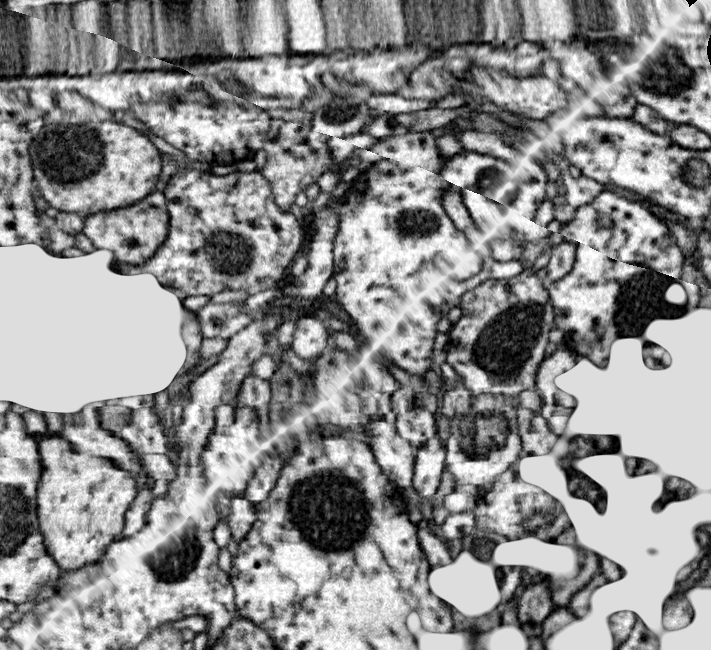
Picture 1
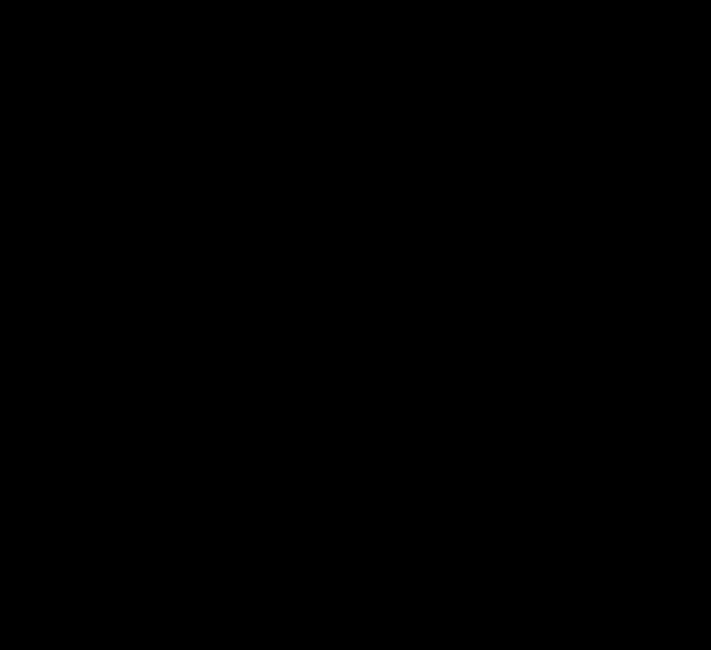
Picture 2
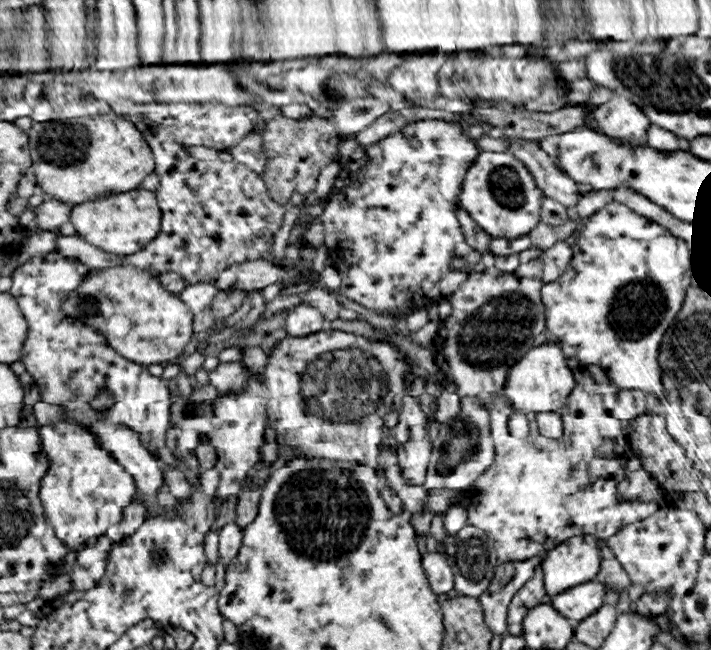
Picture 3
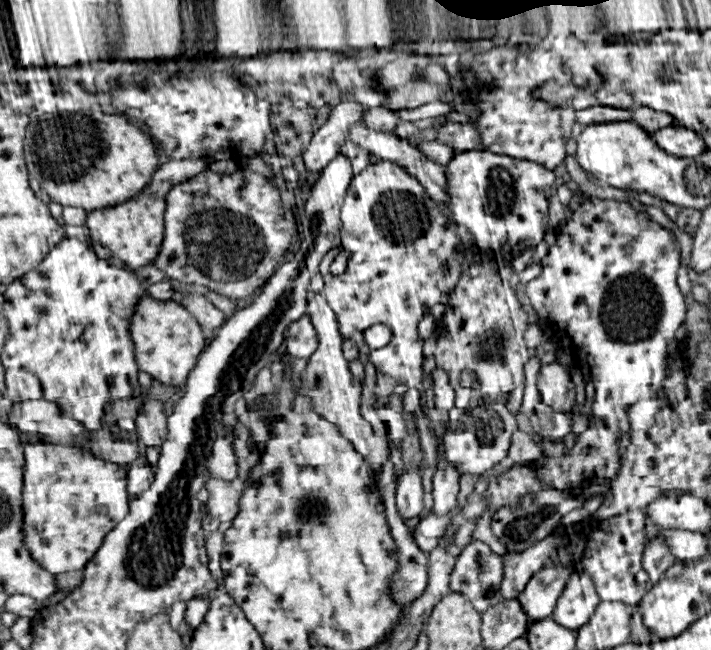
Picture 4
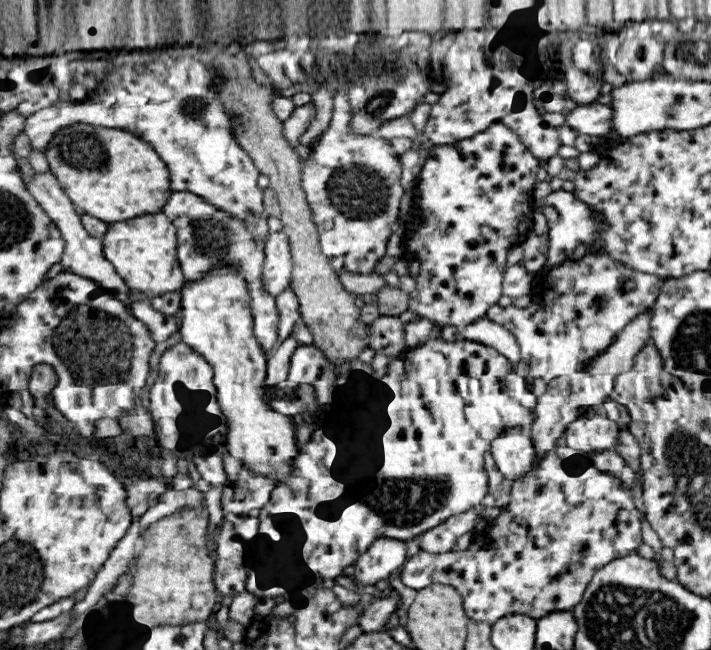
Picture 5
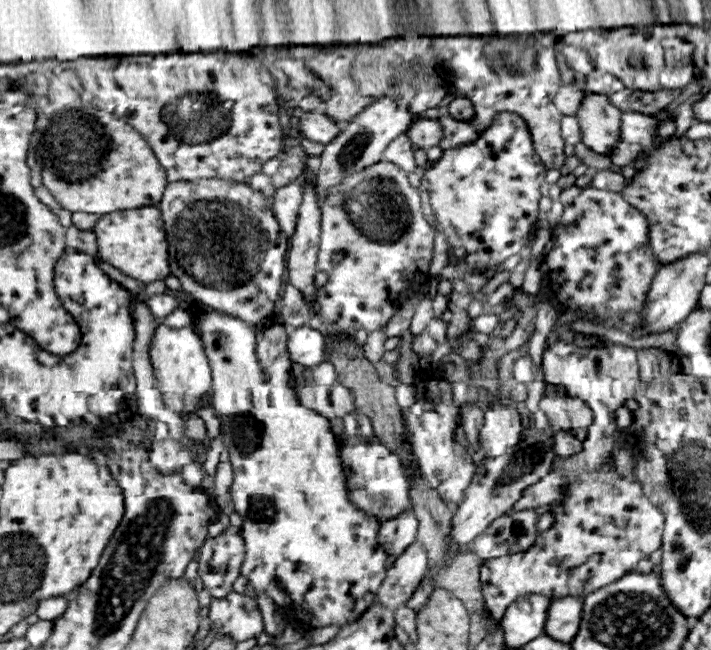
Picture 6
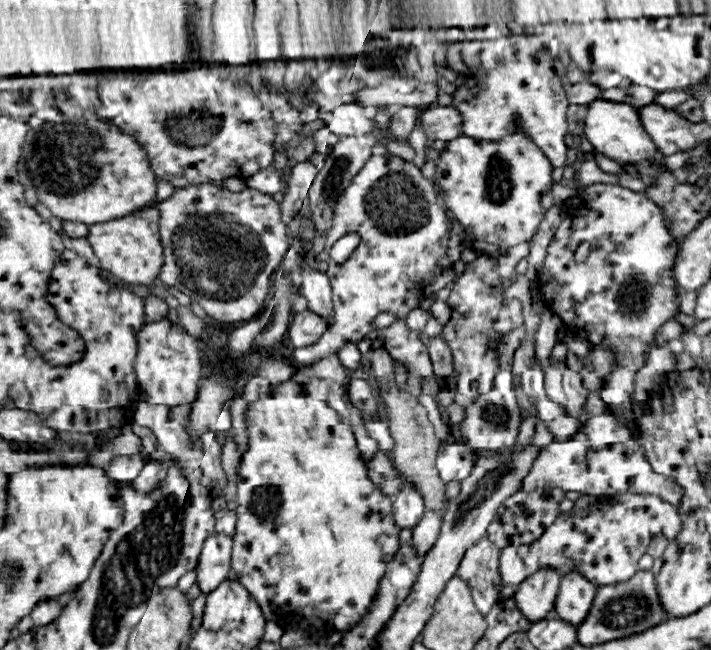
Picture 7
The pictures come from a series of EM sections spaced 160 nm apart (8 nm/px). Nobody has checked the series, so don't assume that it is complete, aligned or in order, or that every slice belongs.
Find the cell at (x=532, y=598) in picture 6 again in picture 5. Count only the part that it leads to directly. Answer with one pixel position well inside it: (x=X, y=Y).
(x=516, y=637)

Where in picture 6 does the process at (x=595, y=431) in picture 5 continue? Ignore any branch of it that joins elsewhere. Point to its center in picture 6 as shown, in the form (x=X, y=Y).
(x=561, y=413)

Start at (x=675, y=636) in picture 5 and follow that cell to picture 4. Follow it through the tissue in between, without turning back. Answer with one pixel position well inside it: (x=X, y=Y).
(x=610, y=626)

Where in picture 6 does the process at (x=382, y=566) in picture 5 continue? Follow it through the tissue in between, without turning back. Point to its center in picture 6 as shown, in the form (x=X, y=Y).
(x=398, y=535)

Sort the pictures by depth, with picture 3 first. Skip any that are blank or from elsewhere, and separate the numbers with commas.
3, 1, 4, 7, 6, 5

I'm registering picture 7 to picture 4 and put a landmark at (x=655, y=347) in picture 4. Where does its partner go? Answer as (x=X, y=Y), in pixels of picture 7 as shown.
(x=659, y=336)

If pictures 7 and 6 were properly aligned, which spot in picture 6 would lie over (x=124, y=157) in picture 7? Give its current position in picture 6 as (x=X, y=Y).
(x=128, y=146)

